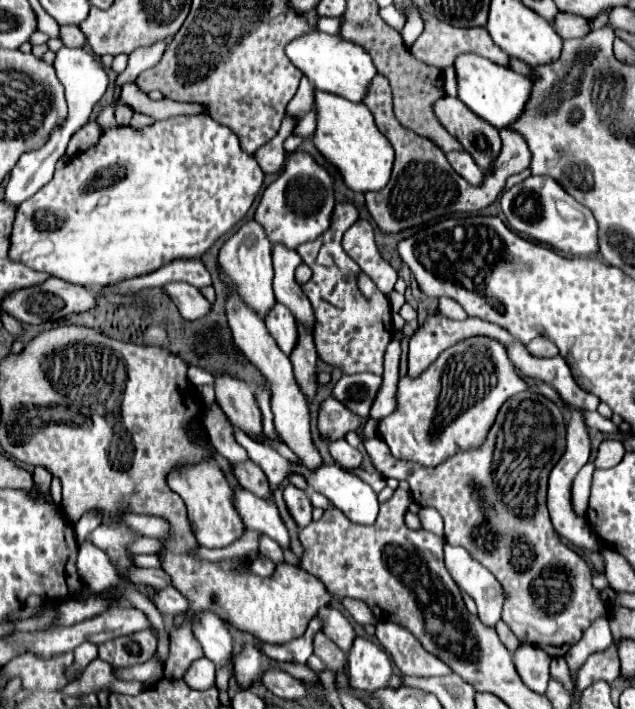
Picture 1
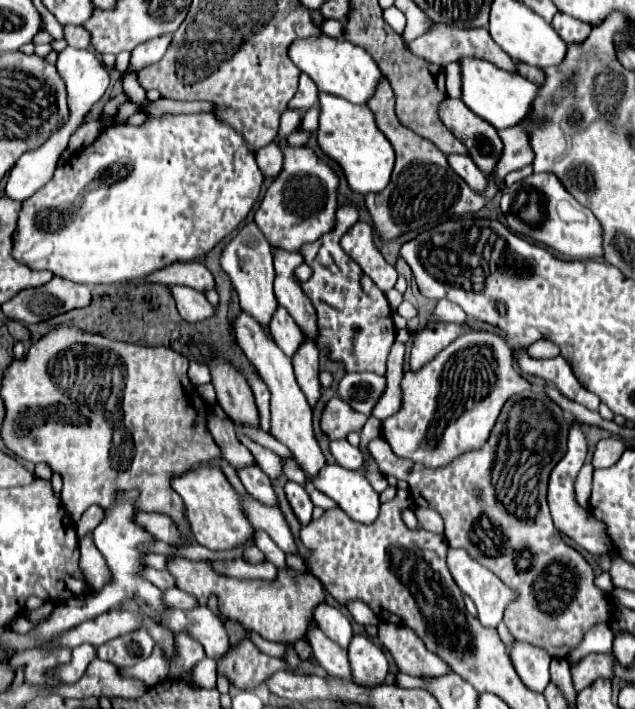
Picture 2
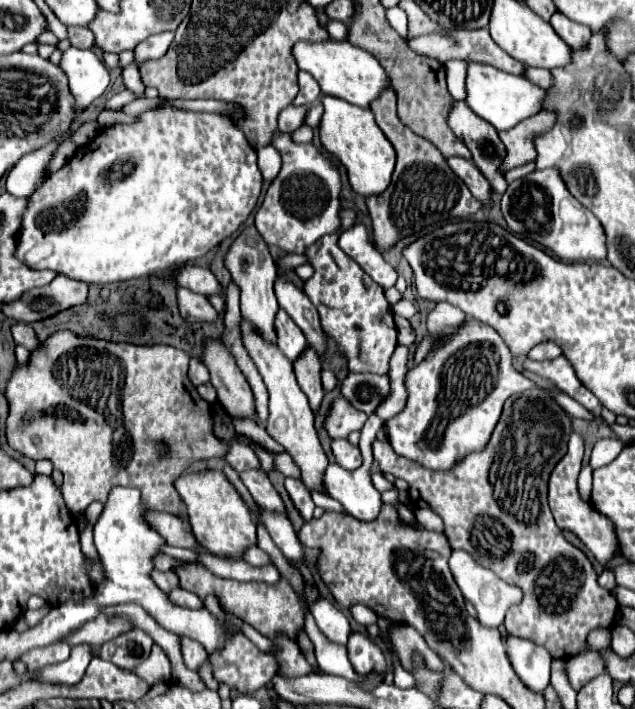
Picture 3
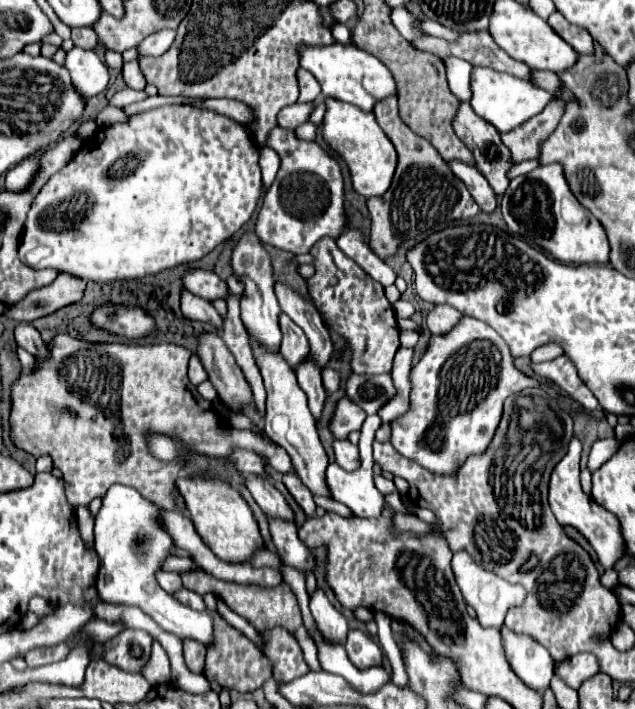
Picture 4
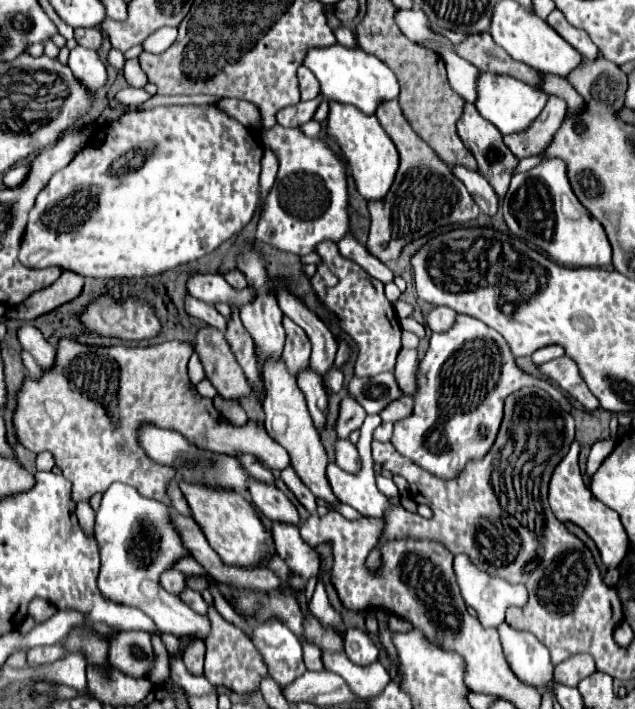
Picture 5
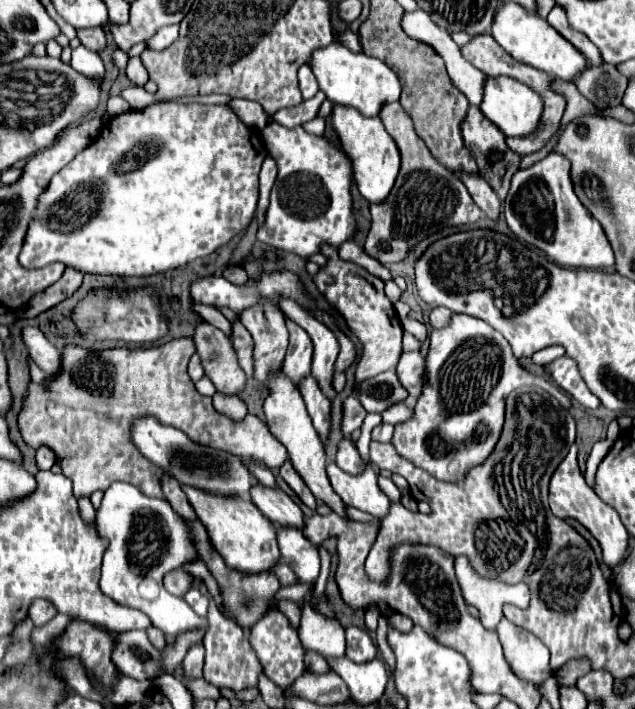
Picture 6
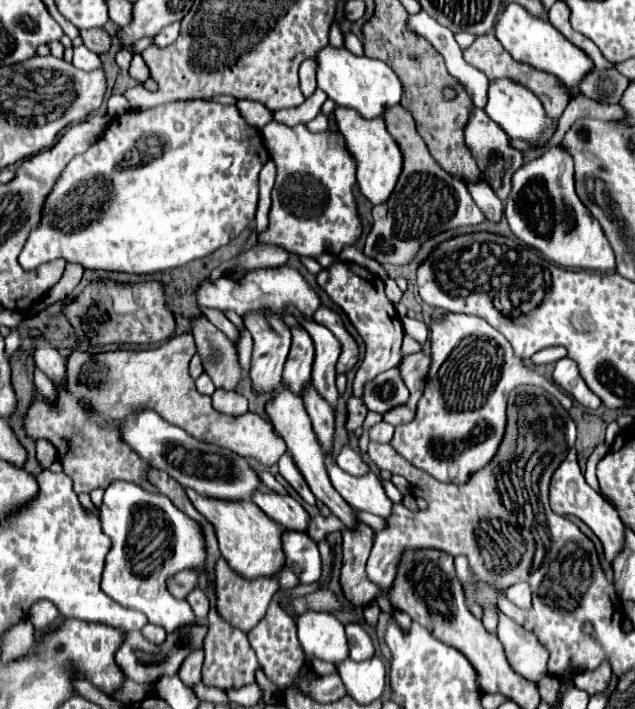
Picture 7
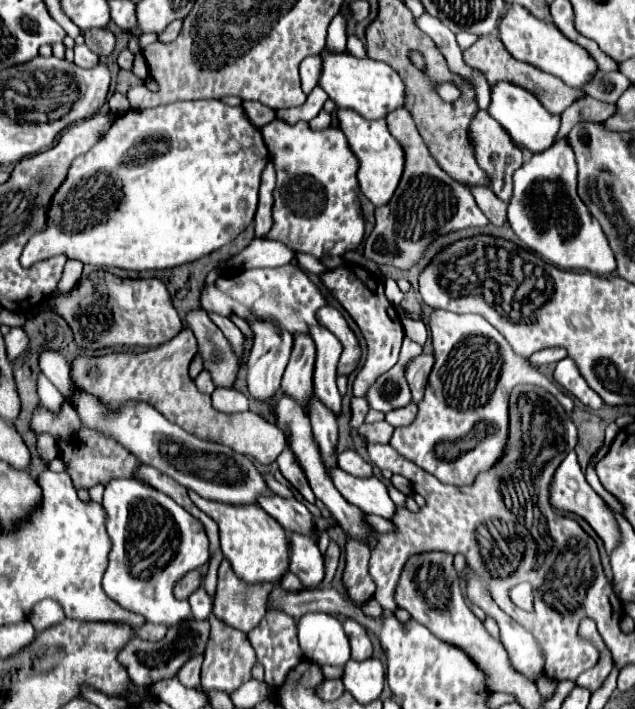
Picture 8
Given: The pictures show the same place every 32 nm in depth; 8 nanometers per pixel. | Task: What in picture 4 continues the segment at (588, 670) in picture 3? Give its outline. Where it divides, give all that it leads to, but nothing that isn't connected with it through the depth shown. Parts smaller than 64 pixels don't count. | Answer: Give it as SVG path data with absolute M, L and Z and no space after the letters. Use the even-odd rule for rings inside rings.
M570 656L568 660L564 660L558 668L558 674L566 680L566 684L570 684L574 690L580 688L580 684L588 678L592 678L594 674L600 672L600 666L596 656Z

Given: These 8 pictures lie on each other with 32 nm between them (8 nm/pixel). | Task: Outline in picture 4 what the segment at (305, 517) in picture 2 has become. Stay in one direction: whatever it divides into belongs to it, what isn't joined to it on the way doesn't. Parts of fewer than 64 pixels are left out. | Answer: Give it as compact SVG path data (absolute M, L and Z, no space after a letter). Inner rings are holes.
M288 474L288 476L284 476L284 484L286 484L288 492L292 494L292 498L296 500L296 504L304 510L306 518L312 518L312 516L314 516L314 510L316 510L312 492L300 482L300 478L298 478L296 474Z

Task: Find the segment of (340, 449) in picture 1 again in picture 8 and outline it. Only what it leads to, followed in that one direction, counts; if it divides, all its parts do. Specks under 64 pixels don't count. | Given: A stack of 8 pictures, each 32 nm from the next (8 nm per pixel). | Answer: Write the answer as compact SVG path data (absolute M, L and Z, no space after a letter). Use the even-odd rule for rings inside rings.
M344 450L338 454L338 466L352 476L372 476L372 466L356 450Z

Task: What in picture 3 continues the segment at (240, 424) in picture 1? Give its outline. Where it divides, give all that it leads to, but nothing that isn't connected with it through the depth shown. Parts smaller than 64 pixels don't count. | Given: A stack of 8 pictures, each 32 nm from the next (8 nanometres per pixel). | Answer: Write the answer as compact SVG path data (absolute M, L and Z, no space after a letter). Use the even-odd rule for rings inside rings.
M208 340L204 346L204 364L210 370L210 382L218 392L218 402L232 418L256 418L252 390L236 366L232 354L218 340Z

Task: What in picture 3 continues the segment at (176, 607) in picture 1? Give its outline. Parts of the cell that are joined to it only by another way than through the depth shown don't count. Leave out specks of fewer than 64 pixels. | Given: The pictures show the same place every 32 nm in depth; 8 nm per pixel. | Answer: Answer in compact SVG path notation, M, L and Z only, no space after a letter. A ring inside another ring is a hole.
M174 588L168 592L168 598L172 604L176 606L182 606L182 608L202 608L204 604L200 602L200 598L188 590L182 590L182 588Z

